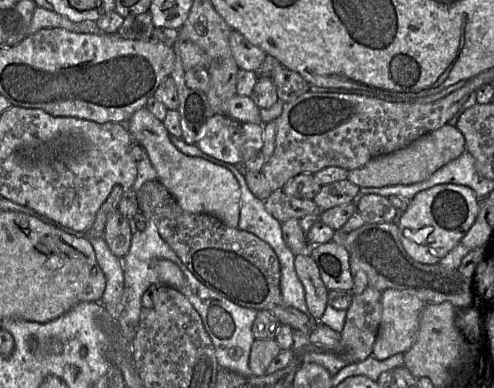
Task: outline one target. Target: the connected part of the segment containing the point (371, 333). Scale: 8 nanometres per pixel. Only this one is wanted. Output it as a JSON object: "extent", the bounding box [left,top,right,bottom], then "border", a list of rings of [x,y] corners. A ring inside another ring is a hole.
{"extent":[334,285,382,364],"border":[[[368,285],[361,294],[353,294],[351,304],[346,310],[343,330],[334,354],[348,364],[357,363],[370,357],[376,341],[382,316],[381,292]]]}

